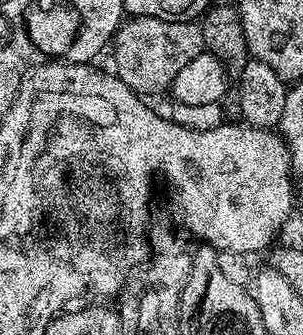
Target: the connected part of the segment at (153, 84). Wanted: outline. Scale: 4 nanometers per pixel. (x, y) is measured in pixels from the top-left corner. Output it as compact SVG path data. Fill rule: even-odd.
M149 16L128 17L126 21L120 25L115 31L113 39L113 50L115 46L115 67L114 73L125 84L129 84L129 88L140 96L148 96L147 94L159 94L170 91L173 80L177 76L177 72L181 72L181 68L185 68L185 64L189 64L189 60L193 60L193 56L204 53L203 45L203 27L195 20L168 20L165 18L150 18Z

